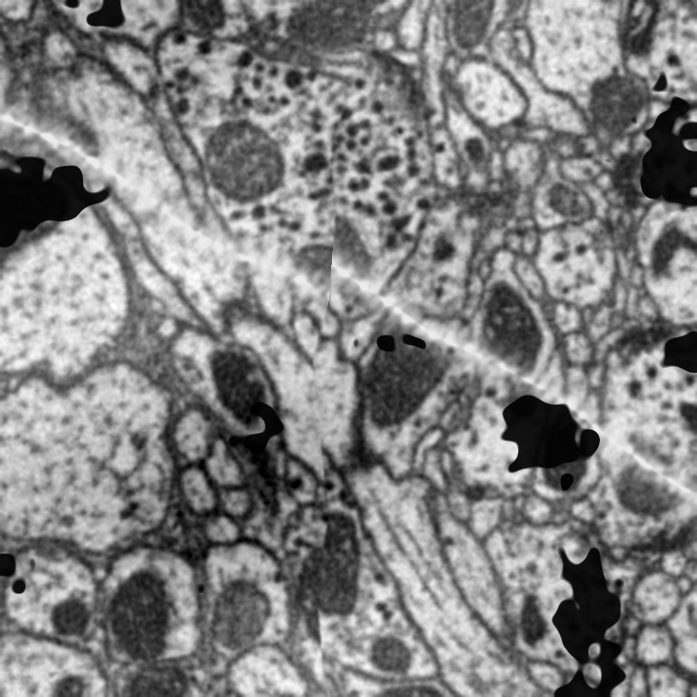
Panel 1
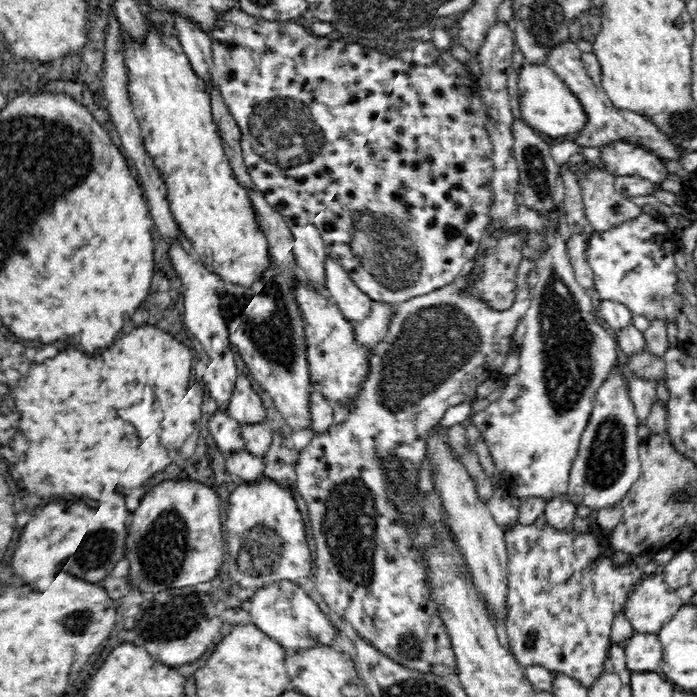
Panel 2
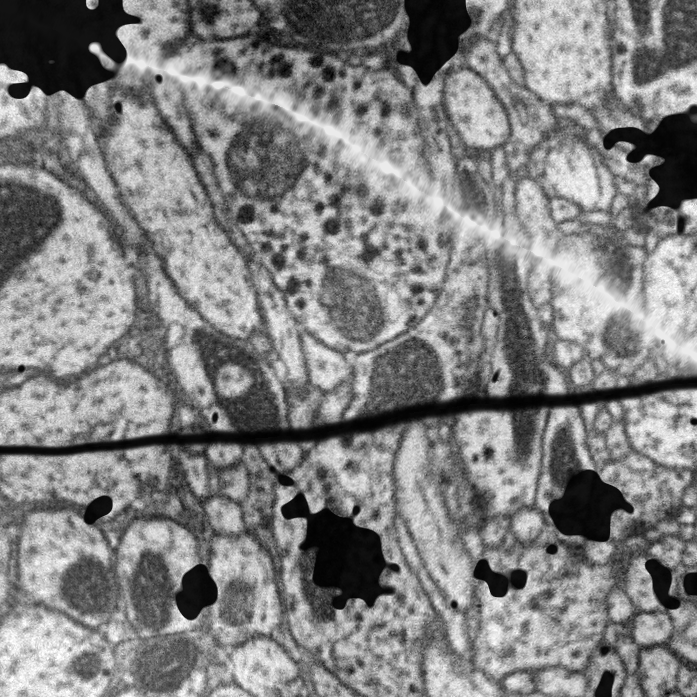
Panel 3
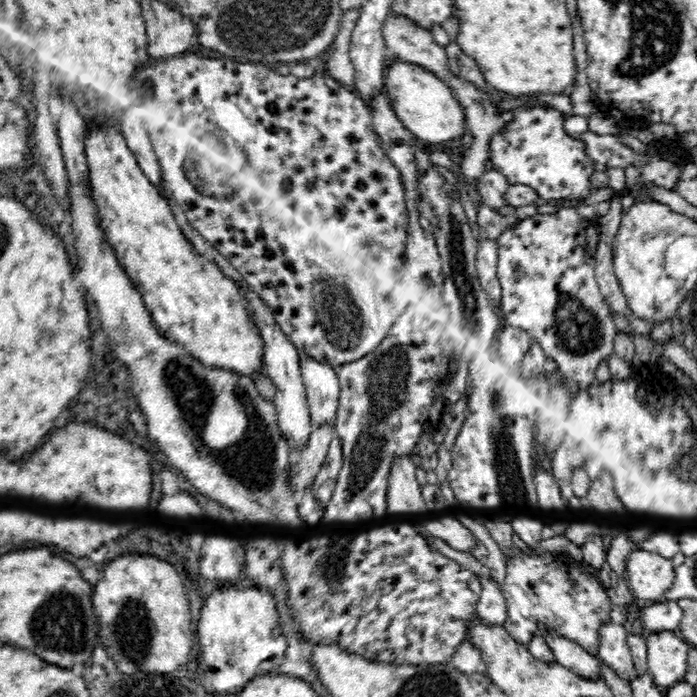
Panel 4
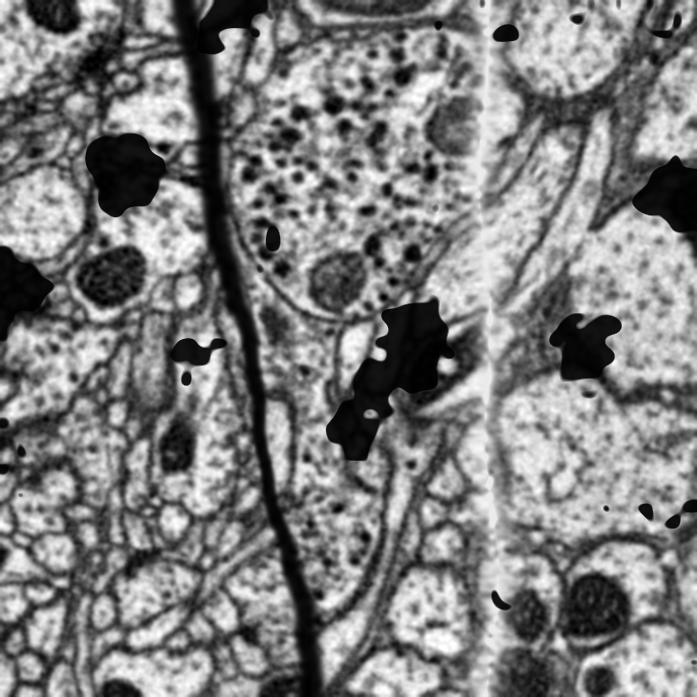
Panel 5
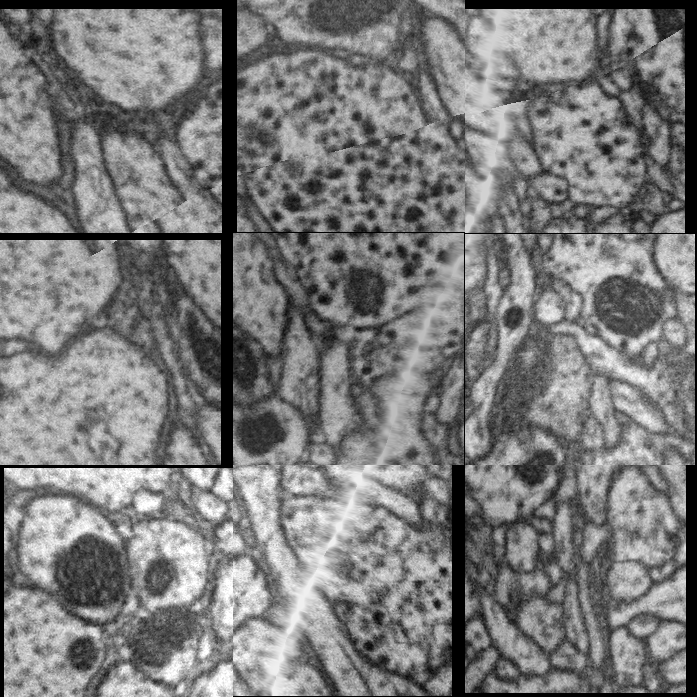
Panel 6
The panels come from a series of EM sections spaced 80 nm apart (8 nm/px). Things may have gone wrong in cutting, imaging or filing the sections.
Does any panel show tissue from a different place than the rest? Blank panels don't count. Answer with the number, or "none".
none

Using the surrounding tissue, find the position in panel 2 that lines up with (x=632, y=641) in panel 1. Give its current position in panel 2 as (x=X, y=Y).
(x=623, y=651)

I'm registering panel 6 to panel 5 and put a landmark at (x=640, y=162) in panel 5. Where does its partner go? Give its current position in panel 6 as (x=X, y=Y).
(x=34, y=149)

